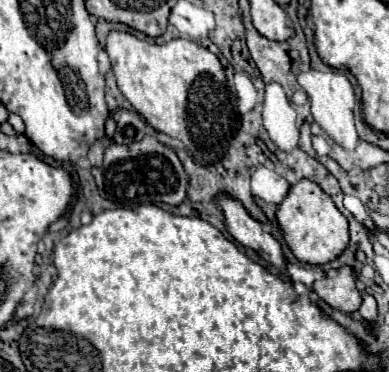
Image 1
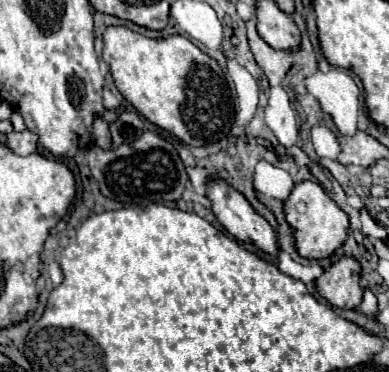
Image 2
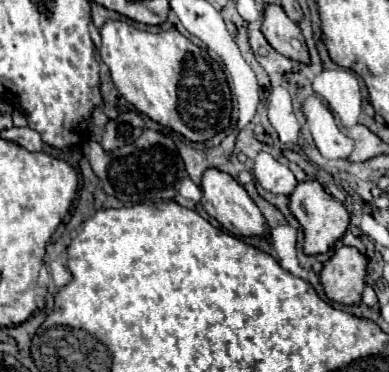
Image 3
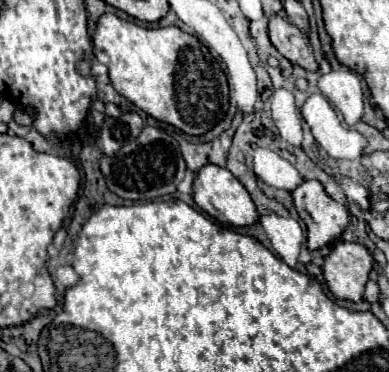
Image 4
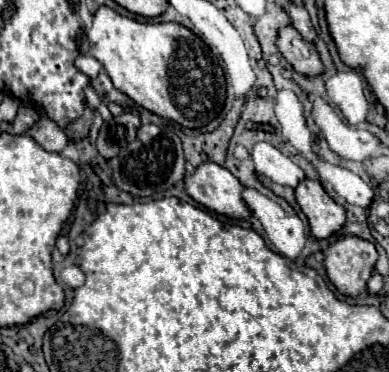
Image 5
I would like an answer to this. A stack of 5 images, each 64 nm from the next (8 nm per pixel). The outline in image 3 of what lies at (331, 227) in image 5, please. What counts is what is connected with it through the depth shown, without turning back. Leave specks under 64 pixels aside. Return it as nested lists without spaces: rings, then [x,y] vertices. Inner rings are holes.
[[[308,180],[308,182],[300,182],[296,186],[296,190],[290,194],[290,202],[288,202],[290,212],[294,214],[294,218],[300,222],[302,232],[304,232],[304,254],[326,254],[328,250],[332,250],[336,246],[336,242],[344,236],[348,224],[350,224],[350,214],[346,212],[346,208],[342,206],[342,202],[334,200],[324,186],[318,180]]]

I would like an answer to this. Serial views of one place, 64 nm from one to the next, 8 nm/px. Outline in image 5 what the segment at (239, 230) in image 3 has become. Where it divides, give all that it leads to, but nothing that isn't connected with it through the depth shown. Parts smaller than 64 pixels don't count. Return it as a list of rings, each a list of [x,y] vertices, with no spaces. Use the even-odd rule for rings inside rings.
[[[200,164],[192,176],[184,178],[184,184],[186,192],[210,212],[236,220],[248,220],[252,216],[242,198],[242,184],[220,164]]]

